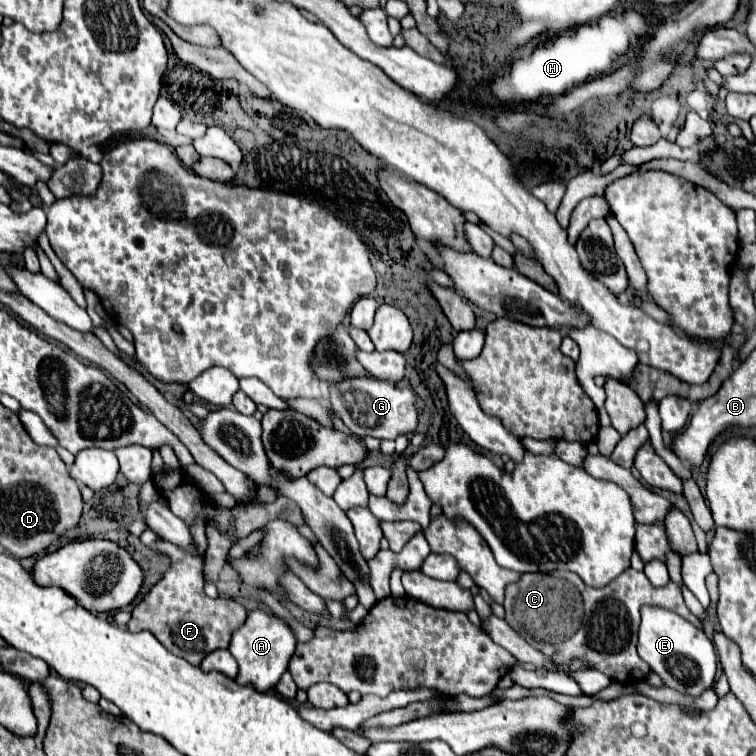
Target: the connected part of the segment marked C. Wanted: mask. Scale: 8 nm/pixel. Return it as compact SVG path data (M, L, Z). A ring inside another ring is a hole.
M626 569L612 583L602 589L588 587L576 573L552 571L552 573L526 573L518 583L506 587L506 621L516 629L530 645L540 649L544 655L554 657L558 663L566 663L574 657L594 663L594 669L610 675L614 681L624 685L634 685L646 677L650 667L636 653L636 637L640 627L640 607L656 605L670 609L698 629L704 629L702 621L696 619L684 599L682 591L668 583L662 589L650 587L644 573ZM580 597L584 603L584 613L580 619Z

